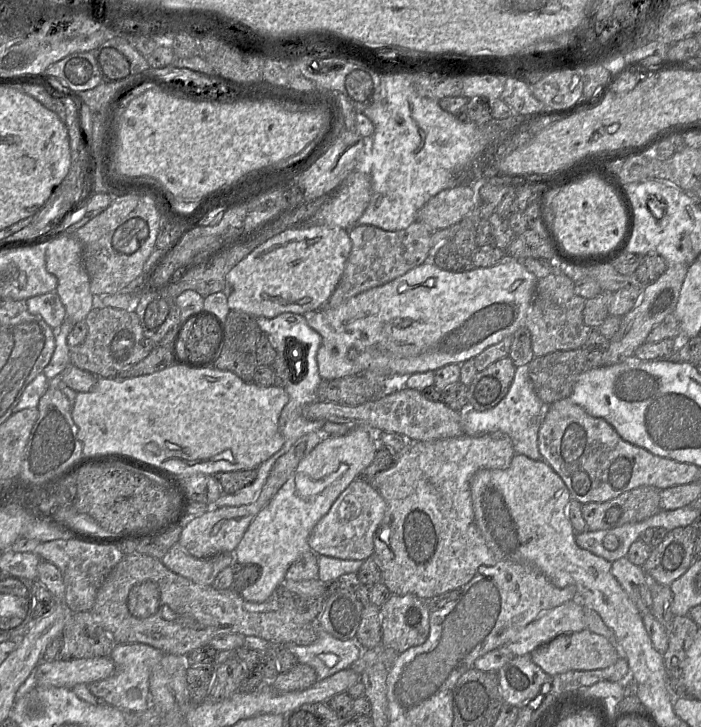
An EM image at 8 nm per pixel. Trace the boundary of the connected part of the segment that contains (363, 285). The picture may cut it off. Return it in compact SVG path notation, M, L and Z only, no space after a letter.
M417 219L398 231L386 231L371 225L354 225L348 229L352 249L340 281L322 308L336 308L348 299L386 284L428 261L433 231Z

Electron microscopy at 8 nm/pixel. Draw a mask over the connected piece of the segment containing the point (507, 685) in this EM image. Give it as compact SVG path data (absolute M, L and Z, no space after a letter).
M530 655L514 656L498 675L504 703L518 708L527 706L539 694L549 693L553 677L537 666Z

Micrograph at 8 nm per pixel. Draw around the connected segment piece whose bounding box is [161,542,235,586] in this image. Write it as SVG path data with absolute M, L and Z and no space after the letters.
M177 542L161 561L172 572L198 585L212 586L217 575L230 566L235 557L233 553L222 553L210 558L195 558Z

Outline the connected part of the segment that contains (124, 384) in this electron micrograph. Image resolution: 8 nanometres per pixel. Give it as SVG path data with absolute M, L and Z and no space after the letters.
M172 365L152 374L128 379L98 378L88 392L77 393L71 415L86 462L128 459L145 463L177 476L214 475L258 468L284 444L279 417L289 400L285 388L246 382L235 373L215 366L191 369Z

